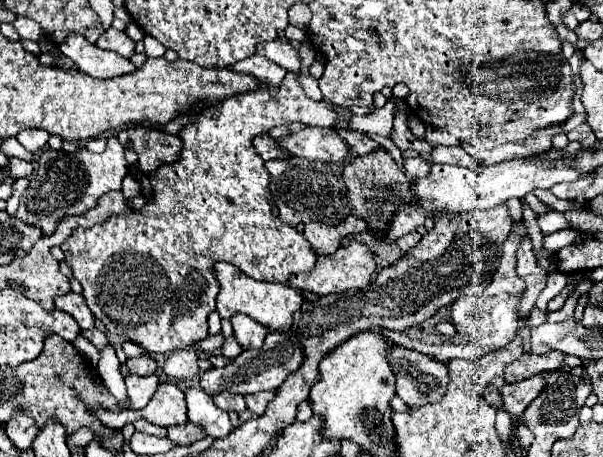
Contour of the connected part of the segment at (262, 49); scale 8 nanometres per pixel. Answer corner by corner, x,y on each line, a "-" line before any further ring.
281,40
257,44
257,54
265,56
267,60
279,64
285,70
299,70
299,64
301,64
297,50
293,50
289,42
281,42

